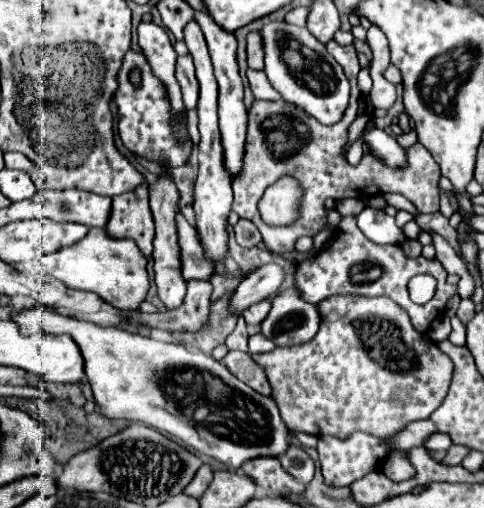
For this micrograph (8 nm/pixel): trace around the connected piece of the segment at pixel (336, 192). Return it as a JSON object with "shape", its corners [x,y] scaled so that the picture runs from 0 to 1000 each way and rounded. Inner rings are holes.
{"shape":[[[682,79],[674,87],[674,94],[711,134],[711,146],[727,169],[723,205],[715,213],[711,232],[698,244],[665,248],[653,232],[645,232],[636,224],[632,224],[632,244],[628,244],[628,217],[612,213],[607,205],[595,205],[587,197],[574,197],[574,201],[529,197],[512,220],[517,240],[512,240],[504,331],[500,331],[500,343],[483,354],[479,413],[496,429],[521,433],[533,445],[533,453],[541,461],[541,476],[554,484],[554,492],[574,496],[574,500],[603,496],[607,476],[620,465],[653,465],[661,453],[669,453],[669,441],[674,441],[669,394],[674,390],[694,390],[694,394],[760,390],[773,382],[822,378],[822,382],[835,382],[864,409],[868,421],[907,415],[909,331],[897,319],[893,303],[872,283],[855,283],[843,291],[843,331],[802,331],[793,319],[777,315],[769,303],[752,303],[752,311],[744,315],[744,327],[723,327],[715,319],[715,311],[707,307],[707,287],[715,283],[715,272],[719,272],[719,248],[736,232],[740,193],[748,189],[740,177],[740,165],[736,165],[736,146],[744,142],[744,126],[740,126],[740,106],[727,87],[702,91],[702,87],[694,87],[694,79]],[[587,343],[616,350],[628,370],[624,421],[603,445],[566,449],[566,445],[554,445],[541,437],[529,402],[541,390],[545,370],[558,366],[562,358],[570,358],[574,350],[583,350]]]}

